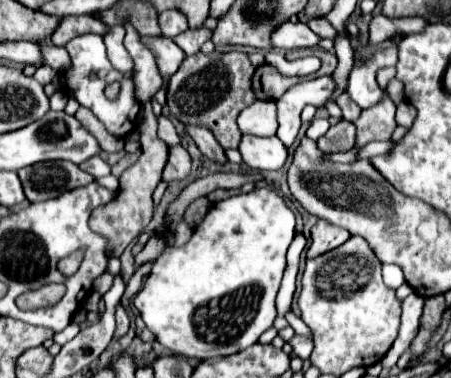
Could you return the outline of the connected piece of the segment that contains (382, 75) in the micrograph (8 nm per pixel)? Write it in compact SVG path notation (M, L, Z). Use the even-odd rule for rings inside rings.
M388 66L379 69L376 76L378 84L385 92L387 84L393 78L395 78L395 67L393 66Z

